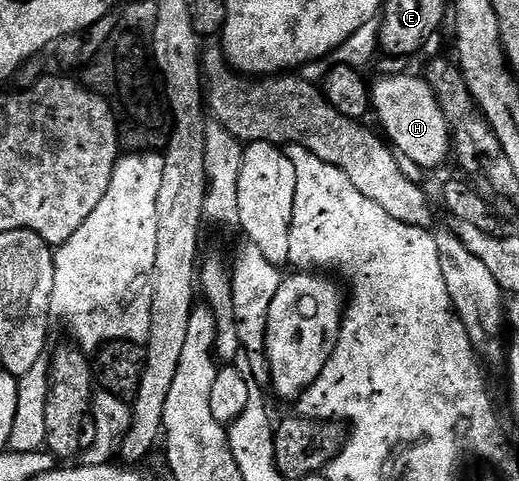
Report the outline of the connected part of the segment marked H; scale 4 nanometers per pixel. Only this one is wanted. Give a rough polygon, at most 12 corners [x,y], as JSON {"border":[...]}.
{"border":[[423,76],[371,86],[374,117],[405,162],[436,169],[454,136]]}

